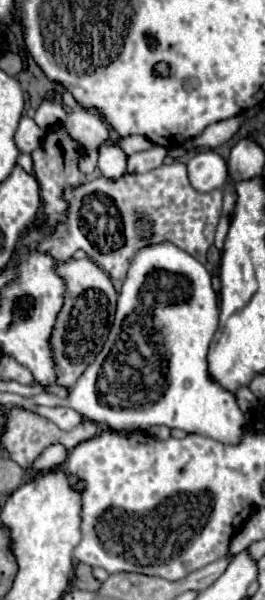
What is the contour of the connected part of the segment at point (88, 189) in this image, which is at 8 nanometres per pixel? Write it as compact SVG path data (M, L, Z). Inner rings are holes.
M174 162L170 166L160 166L146 174L124 174L120 180L108 180L98 176L90 182L82 182L76 188L64 188L64 200L68 200L68 216L64 224L56 224L56 232L52 236L44 236L36 246L38 252L48 252L56 260L56 264L66 262L76 250L84 250L92 262L106 270L110 278L124 280L128 272L128 264L134 260L136 252L150 244L172 242L180 250L194 256L198 262L206 264L206 252L214 244L214 232L222 214L222 190L212 190L208 194L196 192L186 174L186 166L182 162ZM152 220L152 236L144 238L144 224Z

